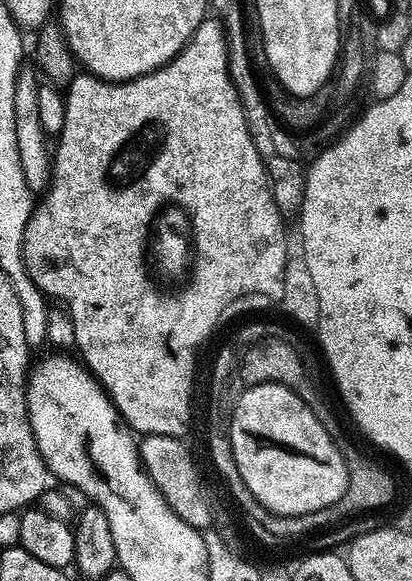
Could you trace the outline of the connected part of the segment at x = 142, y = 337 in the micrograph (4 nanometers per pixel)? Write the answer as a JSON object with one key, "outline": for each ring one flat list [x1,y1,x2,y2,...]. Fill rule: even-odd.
{"outline":[[207,17,195,29,195,33,185,44,179,54,174,59,165,64,163,67,158,67,152,71,150,75,141,75,138,79,127,79,124,81,110,81,108,79,100,79,97,75,88,73,78,73,72,81,69,82,67,90,64,92,66,116,63,119,63,127,60,131,59,138,55,143,53,156,53,182,50,183,48,191,44,192,45,199,36,204,33,209,33,214,29,216,27,221,27,229,23,233,23,257,25,258,25,268,31,277,31,281,35,281,35,285,45,294,46,297,58,295,59,298,65,299,67,306,67,314,70,321,73,322,75,331,76,350,81,350,81,355,84,366,92,371,94,379,101,384,106,395,113,400,113,406,117,409,117,414,134,432,141,431,142,436,147,435,163,435,167,431,181,431,181,427,185,427,185,395,189,395,189,354,191,350,191,341,185,341,181,335,171,335,171,305,167,302,161,303,161,299,153,299,153,291,145,291,145,279,141,279,141,231,145,231,145,223,149,223,149,211,153,211,153,207,157,207,157,203,161,203,161,199,169,199,169,195,173,195,173,199,181,199,181,203,189,203,189,207,193,207,193,219,197,219,197,239,201,239,201,267,197,267,197,283,279,283,283,274,287,271,285,265,285,223,283,213,277,208,277,203,273,199,273,191,269,187,269,174,265,171,263,161,259,157,259,153,255,149,255,141,251,141,251,133,245,128,245,114,241,108,241,102,237,100,237,90,229,76,229,58,225,49,225,31,222,30,220,22,216,18]]}

